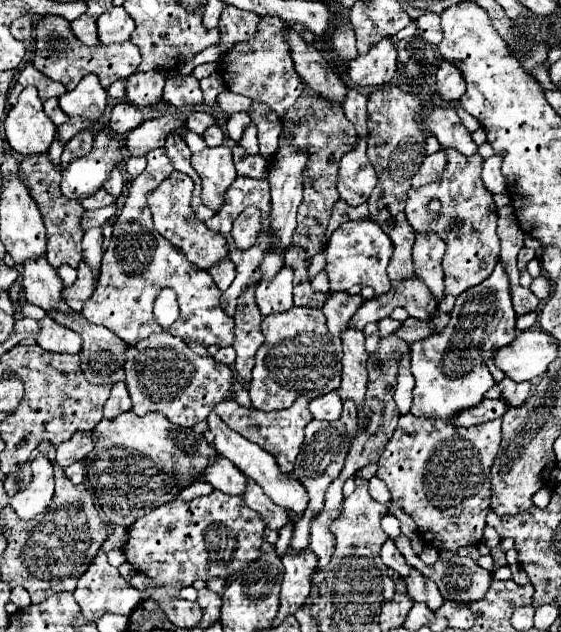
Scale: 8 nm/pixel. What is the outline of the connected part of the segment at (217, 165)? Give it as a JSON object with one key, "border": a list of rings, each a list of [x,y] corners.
{"border":[[[230,147],[204,149],[202,153],[192,155],[192,167],[202,179],[202,201],[218,211],[224,203],[226,189],[236,181],[236,169],[232,163]]]}

